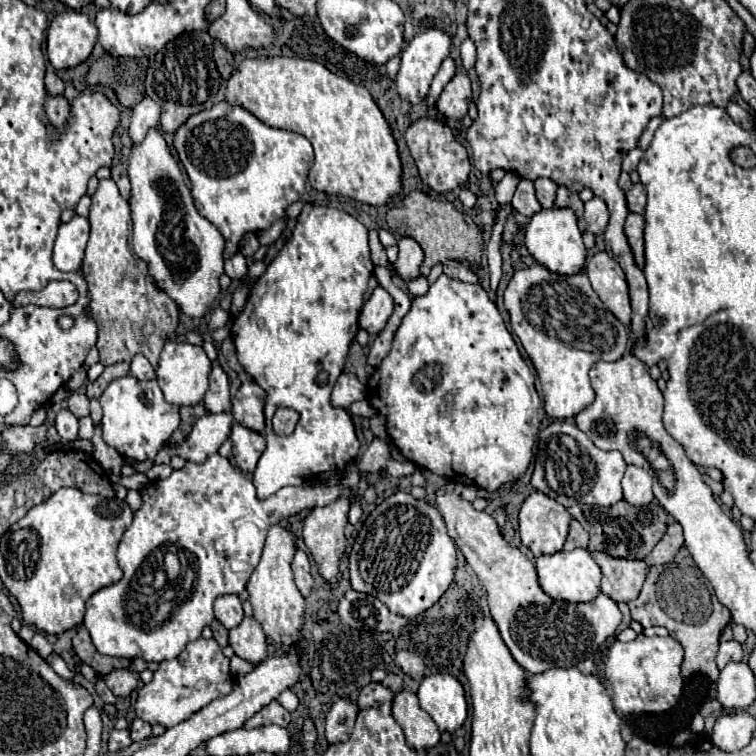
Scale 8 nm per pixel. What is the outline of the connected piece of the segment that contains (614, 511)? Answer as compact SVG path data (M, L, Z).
M620 501L618 505L612 505L612 507L574 505L568 511L590 533L588 551L590 553L604 551L610 557L624 557L624 559L640 559L642 561L654 549L654 545L662 539L662 535L666 533L666 527L668 527L668 513L662 509L662 505L658 501L654 501L654 507L652 505L642 507L642 517L640 517L640 509L632 507L626 501Z

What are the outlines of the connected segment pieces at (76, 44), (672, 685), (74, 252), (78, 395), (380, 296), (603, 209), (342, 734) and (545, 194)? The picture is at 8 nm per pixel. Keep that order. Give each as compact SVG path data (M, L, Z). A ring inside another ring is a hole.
M78 11L56 15L46 35L46 55L54 69L72 69L86 61L96 45L96 25Z
M638 635L630 643L616 641L604 657L604 673L612 685L614 707L622 715L630 713L664 713L672 709L682 693L684 679L680 675L682 645L674 637Z
M74 215L68 223L62 223L54 243L54 265L60 271L78 271L82 265L84 249L90 235L90 223L86 217Z
M76 391L76 393L70 393L68 401L66 401L68 409L80 419L80 417L86 417L90 415L90 409L88 409L88 397L82 393L82 391Z
M376 287L360 313L360 327L368 333L380 333L394 311L394 301L384 287Z
M594 197L586 203L586 211L584 211L584 217L586 217L586 223L588 223L588 231L598 235L598 233L604 233L606 231L606 225L608 225L608 207L606 203L600 199L600 197Z
M338 699L326 715L326 739L328 743L344 743L348 741L354 721L358 715L358 707L348 699Z
M546 177L534 181L534 185L536 185L536 197L538 197L540 205L542 205L544 209L554 207L554 199L556 199L556 189L558 189L558 185L554 185L554 181L550 181L550 179L546 179Z

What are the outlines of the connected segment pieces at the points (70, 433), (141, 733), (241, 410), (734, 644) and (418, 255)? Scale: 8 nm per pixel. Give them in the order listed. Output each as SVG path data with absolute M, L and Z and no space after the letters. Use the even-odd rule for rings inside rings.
M64 409L56 415L56 429L58 429L60 437L68 443L78 439L78 419L68 409Z
M134 719L134 721L130 723L130 737L132 737L132 741L148 739L150 733L152 733L150 723L146 723L146 721L142 721L142 719Z
M254 381L242 383L232 401L234 419L244 427L262 433L264 431L264 399L266 399L266 391L260 385L256 385Z
M722 641L720 651L718 651L718 669L722 669L730 661L740 661L742 659L742 645L738 641Z
M402 237L398 241L398 247L400 247L400 253L398 253L398 259L396 259L396 273L404 279L404 281L410 281L414 277L420 275L420 265L424 261L424 253L420 249L420 245L410 239L410 237Z

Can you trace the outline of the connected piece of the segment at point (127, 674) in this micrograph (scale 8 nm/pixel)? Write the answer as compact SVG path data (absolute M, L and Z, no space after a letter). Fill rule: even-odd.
M120 669L120 671L110 671L106 677L104 677L104 683L110 685L112 693L118 695L118 697L128 697L134 689L136 689L136 675L128 669Z

